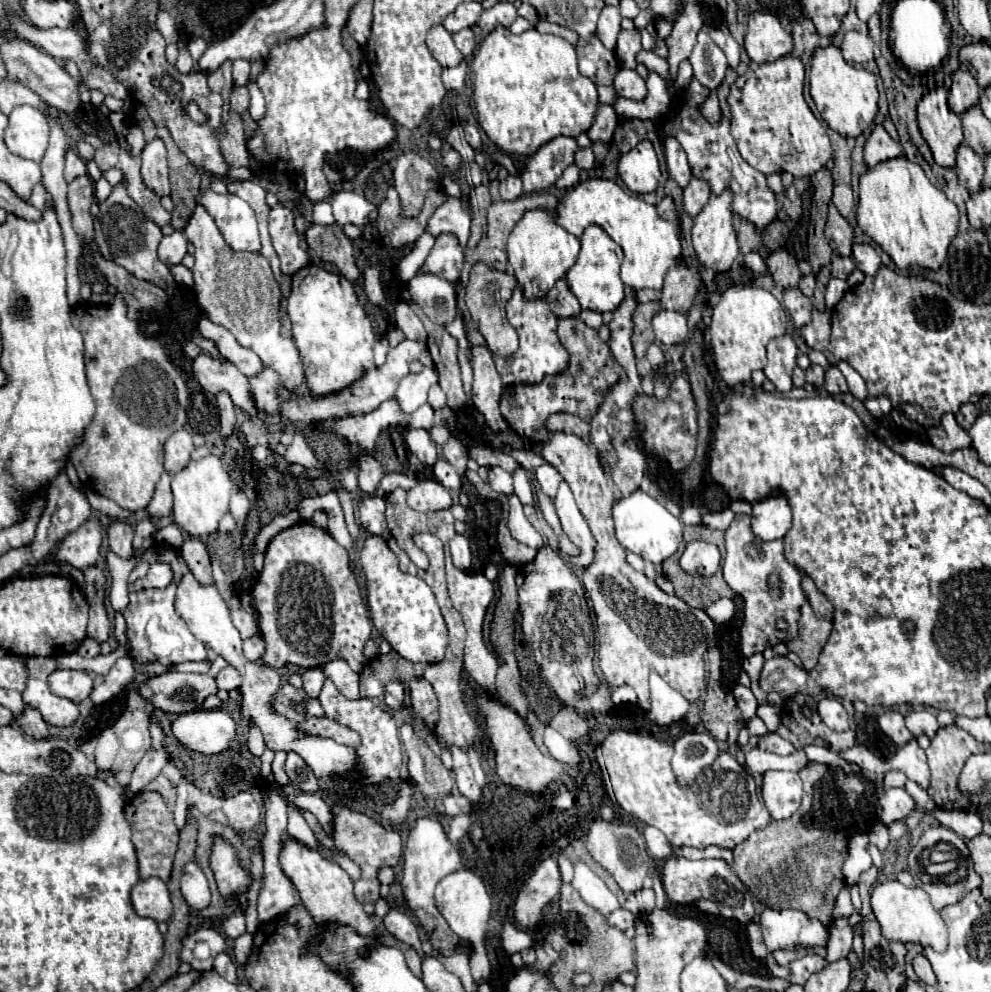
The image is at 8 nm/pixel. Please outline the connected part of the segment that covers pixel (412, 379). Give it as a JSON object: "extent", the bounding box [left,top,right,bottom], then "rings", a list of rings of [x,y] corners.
{"extent":[396,365,438,413],"rings":[[[426,365],[422,373],[408,373],[398,389],[396,389],[396,403],[400,405],[400,411],[402,413],[412,413],[416,411],[420,405],[426,403],[426,395],[428,395],[428,389],[438,381],[438,373],[434,369],[434,365]]]}

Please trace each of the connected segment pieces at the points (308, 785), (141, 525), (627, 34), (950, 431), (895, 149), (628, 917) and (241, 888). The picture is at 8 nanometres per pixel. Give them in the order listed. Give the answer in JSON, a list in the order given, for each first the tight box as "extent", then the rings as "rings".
[{"extent":[286,751,320,793],"rings":[[[294,751],[288,753],[286,759],[286,775],[290,779],[290,783],[294,787],[298,787],[304,793],[316,793],[320,789],[318,785],[318,777],[314,775],[314,771],[308,767],[308,763]]]},{"extent":[134,517,158,555],"rings":[[[150,517],[138,521],[138,525],[136,525],[136,533],[134,533],[134,555],[138,555],[142,541],[144,541],[148,535],[154,535],[156,531],[158,531],[158,527],[156,527],[156,523],[154,523]]]},{"extent":[616,31,642,69],"rings":[[[620,31],[618,35],[618,47],[616,47],[616,57],[620,61],[620,67],[626,69],[636,69],[636,55],[642,51],[640,43],[640,31]]]},{"extent":[930,413,972,453],"rings":[[[946,413],[946,415],[942,417],[942,421],[940,421],[940,427],[930,431],[930,441],[932,441],[938,449],[942,449],[942,451],[946,451],[946,453],[952,453],[952,451],[956,451],[956,449],[968,447],[968,445],[972,443],[968,431],[964,431],[964,429],[956,423],[956,419],[954,419],[952,413]]]},{"extent":[864,125,902,167],"rings":[[[876,125],[872,135],[866,141],[864,147],[864,161],[868,167],[876,167],[882,161],[890,161],[890,159],[898,159],[902,157],[902,145],[896,143],[882,125]]]},{"extent":[608,909,636,931],"rings":[[[618,909],[616,913],[608,915],[608,923],[618,927],[618,929],[622,929],[622,931],[626,931],[626,929],[636,925],[636,917],[630,911],[626,911],[626,909]]]},{"extent":[210,837,252,897],"rings":[[[216,837],[212,855],[210,855],[210,867],[216,875],[216,883],[218,889],[224,897],[228,897],[230,893],[238,891],[238,893],[246,893],[248,885],[252,883],[250,873],[246,873],[236,859],[236,851],[224,843],[220,837]]]}]

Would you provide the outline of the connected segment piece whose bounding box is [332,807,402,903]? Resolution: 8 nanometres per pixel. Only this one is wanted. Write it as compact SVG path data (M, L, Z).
M334 807L334 845L338 849L342 849L356 865L360 865L362 869L362 879L358 883L354 883L354 895L360 903L374 903L380 899L380 881L376 877L378 869L388 865L396 865L402 853L402 839L398 835L396 829L386 829L384 825L376 823L374 819L362 815L362 813L352 813L346 807Z

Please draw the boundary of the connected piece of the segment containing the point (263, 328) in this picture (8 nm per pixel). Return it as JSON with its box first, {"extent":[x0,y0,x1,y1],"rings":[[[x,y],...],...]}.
{"extent":[184,205,304,391],"rings":[[[198,205],[184,229],[190,243],[196,247],[194,293],[200,309],[218,325],[224,325],[240,345],[252,349],[266,367],[282,373],[282,379],[290,391],[298,389],[304,381],[304,369],[300,353],[294,341],[280,335],[280,287],[272,275],[268,261],[260,253],[236,253],[232,251],[212,217],[202,205]]]}

